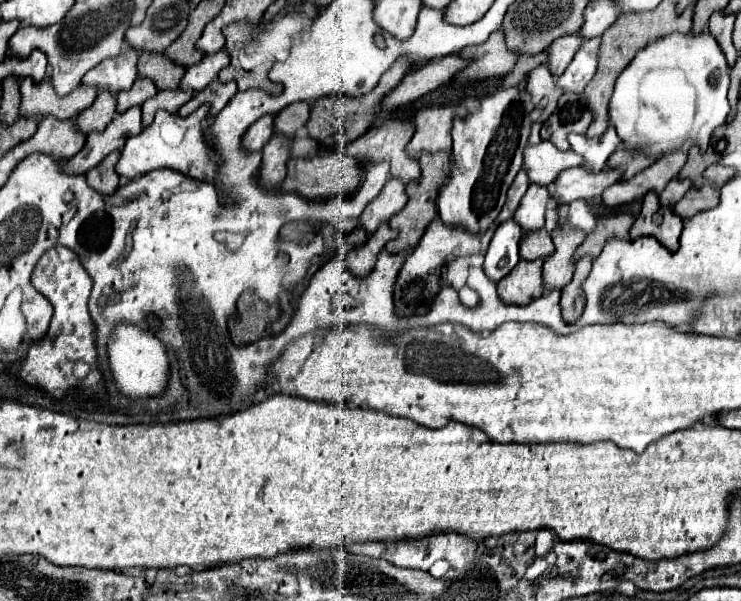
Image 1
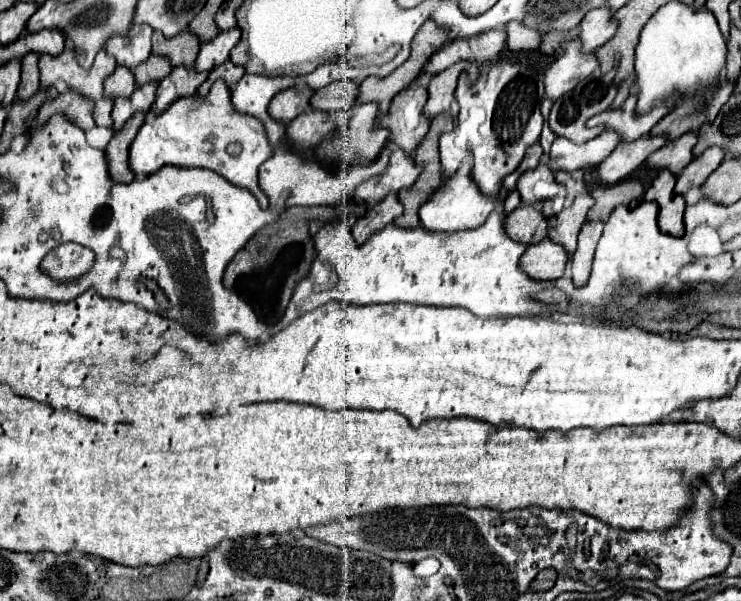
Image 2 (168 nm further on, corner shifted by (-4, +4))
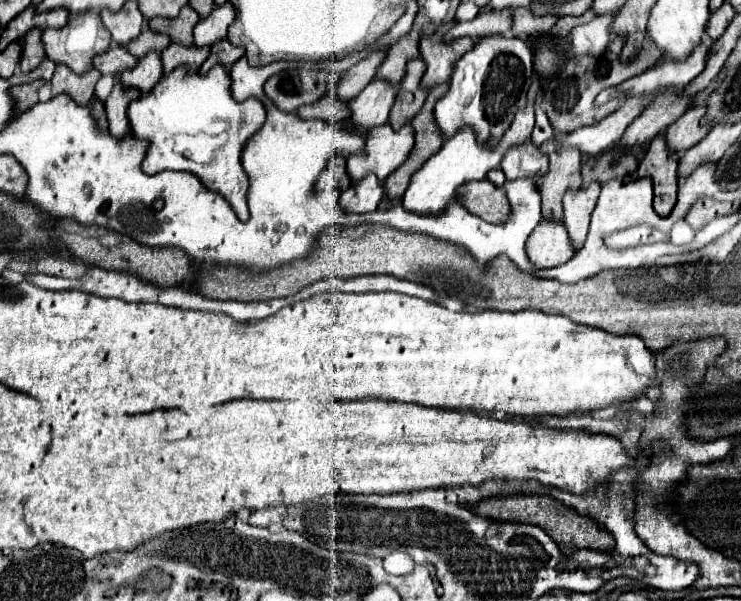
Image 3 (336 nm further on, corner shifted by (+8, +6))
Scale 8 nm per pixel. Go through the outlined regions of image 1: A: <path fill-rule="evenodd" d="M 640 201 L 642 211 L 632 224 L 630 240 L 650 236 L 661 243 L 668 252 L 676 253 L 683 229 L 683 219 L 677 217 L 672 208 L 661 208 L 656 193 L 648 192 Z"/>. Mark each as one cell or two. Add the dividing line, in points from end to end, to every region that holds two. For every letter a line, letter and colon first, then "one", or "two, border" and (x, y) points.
A: one

